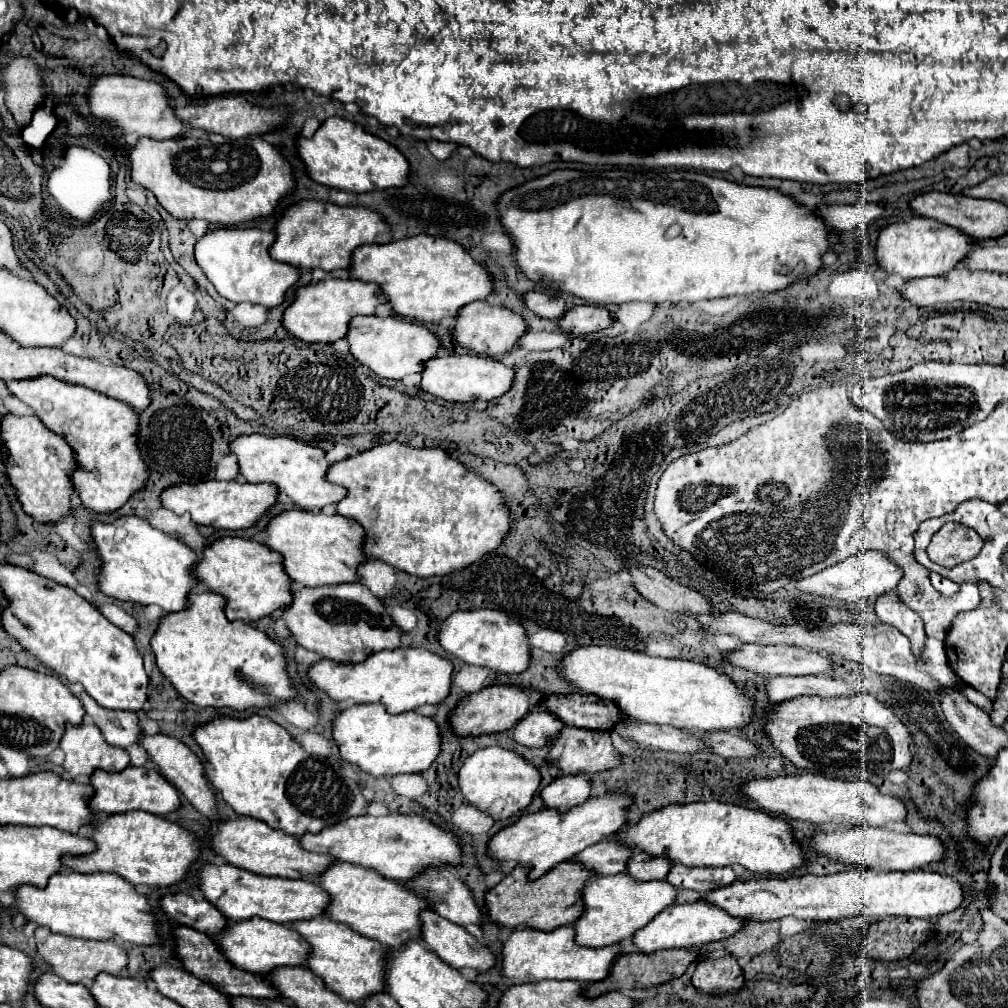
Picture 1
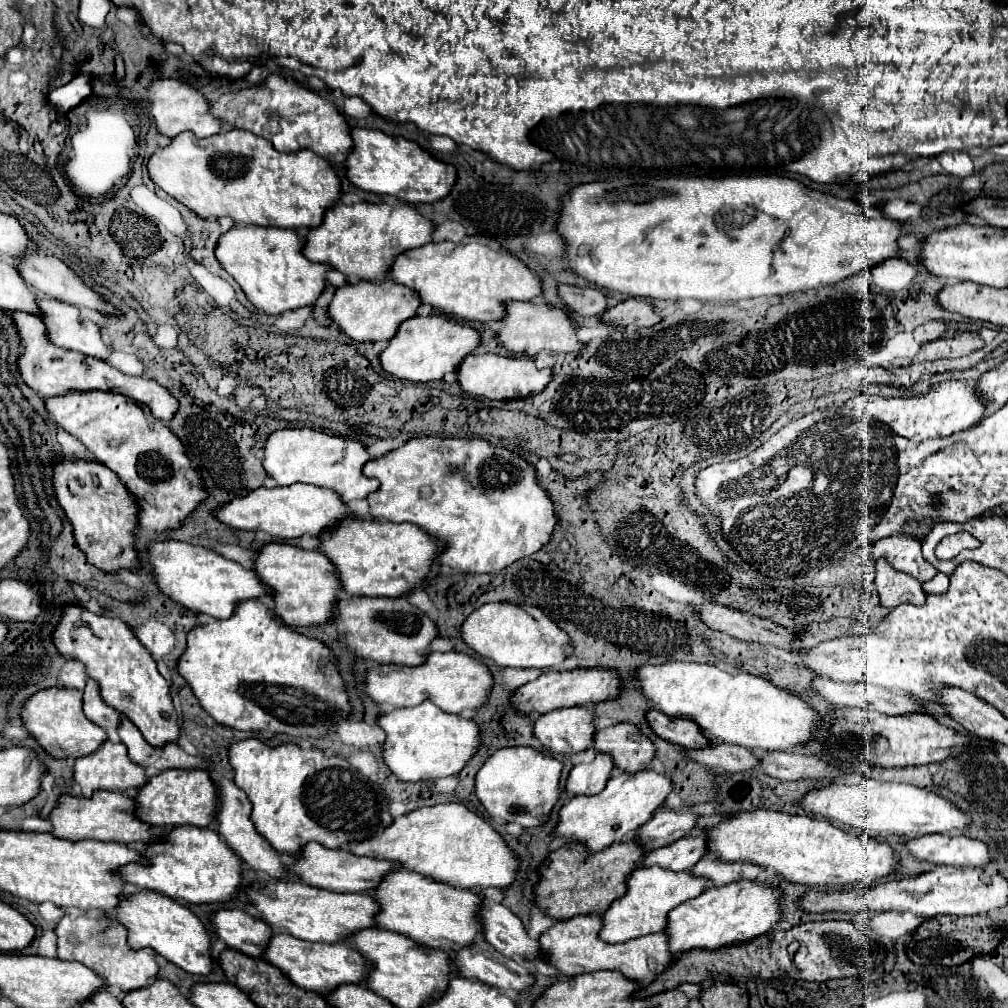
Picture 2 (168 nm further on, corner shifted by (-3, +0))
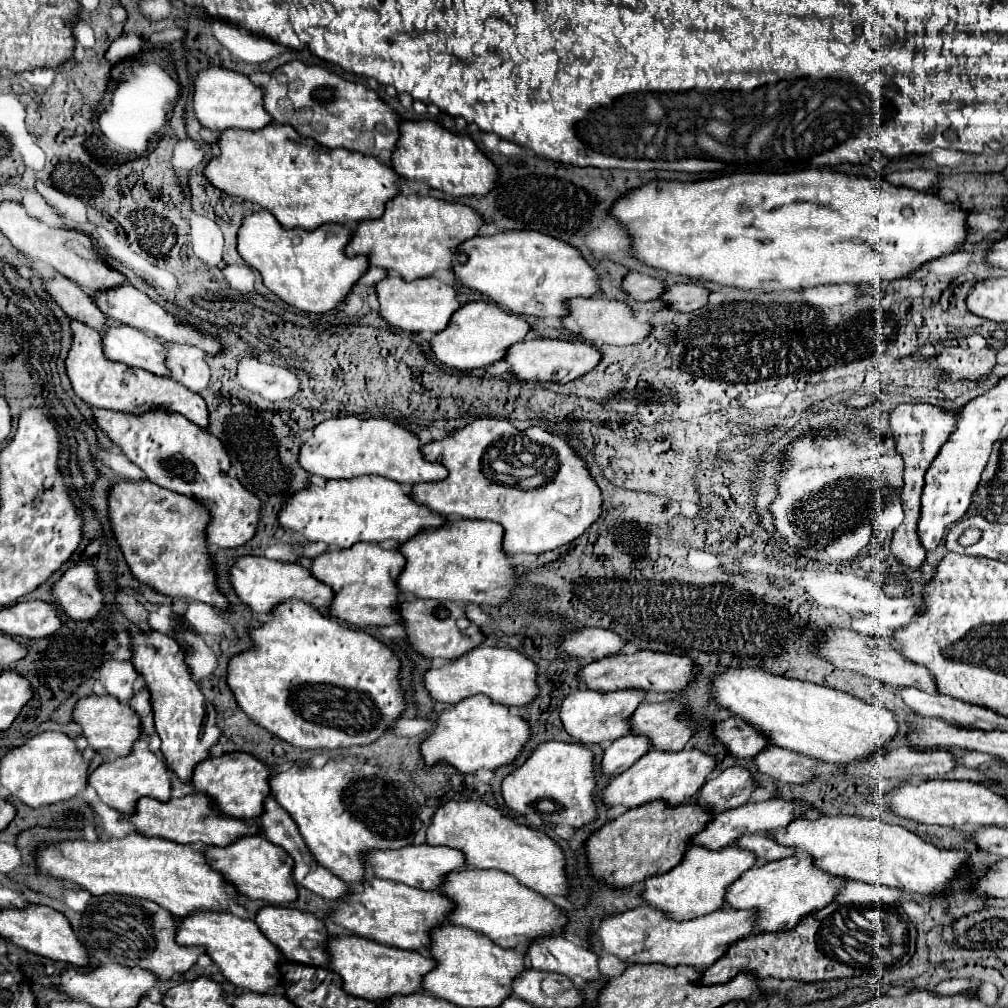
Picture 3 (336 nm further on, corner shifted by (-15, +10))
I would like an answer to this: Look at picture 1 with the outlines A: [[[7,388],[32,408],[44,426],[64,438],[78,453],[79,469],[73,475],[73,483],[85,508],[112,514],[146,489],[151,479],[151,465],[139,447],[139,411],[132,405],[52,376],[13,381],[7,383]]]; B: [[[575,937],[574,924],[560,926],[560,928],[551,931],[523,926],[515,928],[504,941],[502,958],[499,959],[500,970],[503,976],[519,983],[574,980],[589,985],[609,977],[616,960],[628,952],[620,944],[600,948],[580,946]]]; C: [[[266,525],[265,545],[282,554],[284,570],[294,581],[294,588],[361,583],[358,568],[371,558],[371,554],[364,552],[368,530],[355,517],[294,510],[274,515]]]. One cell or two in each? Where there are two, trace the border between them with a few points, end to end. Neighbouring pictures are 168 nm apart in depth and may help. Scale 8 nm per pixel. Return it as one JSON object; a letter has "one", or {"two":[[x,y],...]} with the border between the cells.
{"A":"one","B":"one","C":"one"}

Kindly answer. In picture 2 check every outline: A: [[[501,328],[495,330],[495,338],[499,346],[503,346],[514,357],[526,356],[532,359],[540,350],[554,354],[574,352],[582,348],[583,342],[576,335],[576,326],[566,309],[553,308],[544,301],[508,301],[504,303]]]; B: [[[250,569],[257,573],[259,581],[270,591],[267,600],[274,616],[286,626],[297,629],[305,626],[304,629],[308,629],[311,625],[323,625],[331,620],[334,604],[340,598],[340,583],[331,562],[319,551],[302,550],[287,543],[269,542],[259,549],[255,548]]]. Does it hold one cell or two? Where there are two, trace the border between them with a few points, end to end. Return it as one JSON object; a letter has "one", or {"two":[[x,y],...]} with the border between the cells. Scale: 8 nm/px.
{"A":"one","B":"one"}

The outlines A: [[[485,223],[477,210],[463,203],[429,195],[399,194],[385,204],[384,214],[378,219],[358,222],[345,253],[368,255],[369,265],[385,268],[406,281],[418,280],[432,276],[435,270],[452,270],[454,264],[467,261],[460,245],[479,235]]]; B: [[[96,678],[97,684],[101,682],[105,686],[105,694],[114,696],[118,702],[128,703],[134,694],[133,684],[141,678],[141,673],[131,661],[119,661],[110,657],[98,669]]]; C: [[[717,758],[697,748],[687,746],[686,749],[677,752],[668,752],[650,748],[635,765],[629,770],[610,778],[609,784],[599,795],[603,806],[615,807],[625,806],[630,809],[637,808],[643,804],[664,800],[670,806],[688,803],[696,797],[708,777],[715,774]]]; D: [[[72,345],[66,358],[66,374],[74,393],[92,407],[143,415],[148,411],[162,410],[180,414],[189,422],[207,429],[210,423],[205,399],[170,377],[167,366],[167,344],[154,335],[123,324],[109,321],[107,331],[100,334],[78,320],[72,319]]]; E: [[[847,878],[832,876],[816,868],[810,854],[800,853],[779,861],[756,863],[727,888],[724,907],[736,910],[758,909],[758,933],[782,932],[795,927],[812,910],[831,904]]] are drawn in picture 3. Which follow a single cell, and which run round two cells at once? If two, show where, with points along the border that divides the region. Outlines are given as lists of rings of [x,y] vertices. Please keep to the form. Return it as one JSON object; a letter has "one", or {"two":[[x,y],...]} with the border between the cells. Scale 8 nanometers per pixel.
{"A":"one","B":"one","C":"one","D":{"two":[[102,335],[102,348],[111,359],[133,368],[144,369],[155,375],[169,377]]},"E":"one"}

